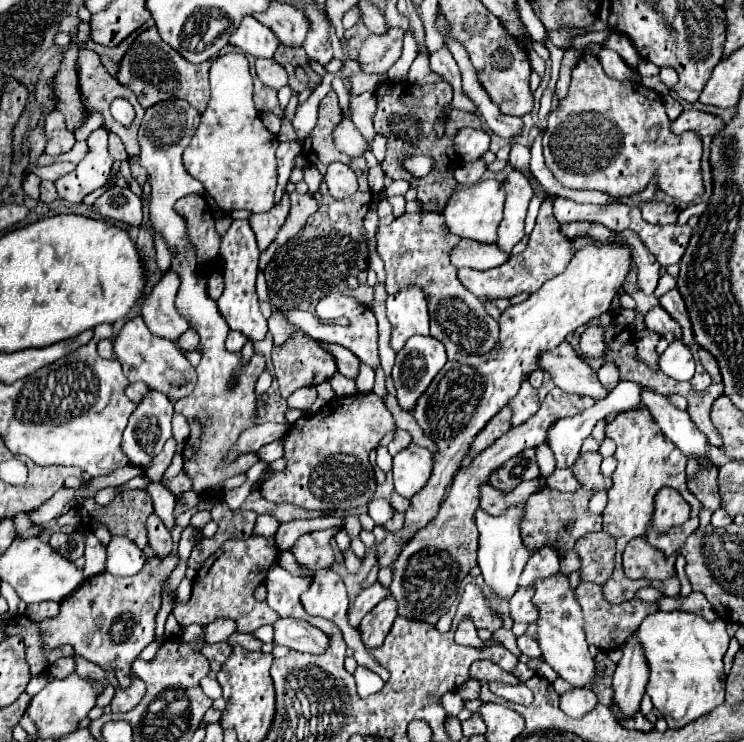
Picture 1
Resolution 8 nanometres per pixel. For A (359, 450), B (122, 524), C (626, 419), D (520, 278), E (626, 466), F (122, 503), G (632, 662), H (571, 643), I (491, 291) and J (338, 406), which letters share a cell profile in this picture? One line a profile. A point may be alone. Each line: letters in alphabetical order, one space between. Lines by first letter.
A J
B F
C E
D I
G
H

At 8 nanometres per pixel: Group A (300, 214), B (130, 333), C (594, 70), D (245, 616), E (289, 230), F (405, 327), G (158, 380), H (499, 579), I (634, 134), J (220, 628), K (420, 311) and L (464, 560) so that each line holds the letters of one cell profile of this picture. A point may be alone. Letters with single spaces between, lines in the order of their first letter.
A E
B G
C I
D
F K
H
J
L

